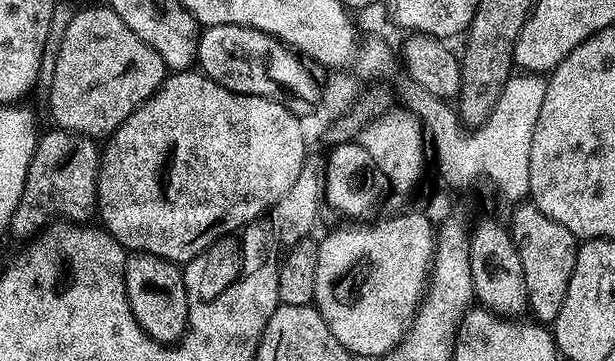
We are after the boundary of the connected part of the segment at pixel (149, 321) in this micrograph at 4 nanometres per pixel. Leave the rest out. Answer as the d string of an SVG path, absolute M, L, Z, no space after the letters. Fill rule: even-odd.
M132 253L124 262L124 286L134 319L156 341L175 343L188 328L188 296L181 266L158 255Z

